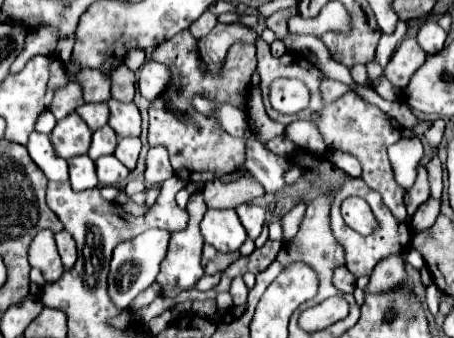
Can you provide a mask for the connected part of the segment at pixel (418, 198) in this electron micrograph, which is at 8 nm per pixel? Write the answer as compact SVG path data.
M417 165L417 167L419 167L417 169L417 179L415 179L413 187L405 191L405 205L407 205L409 215L413 215L417 211L417 207L431 197L429 181L427 181L427 169L423 165Z

